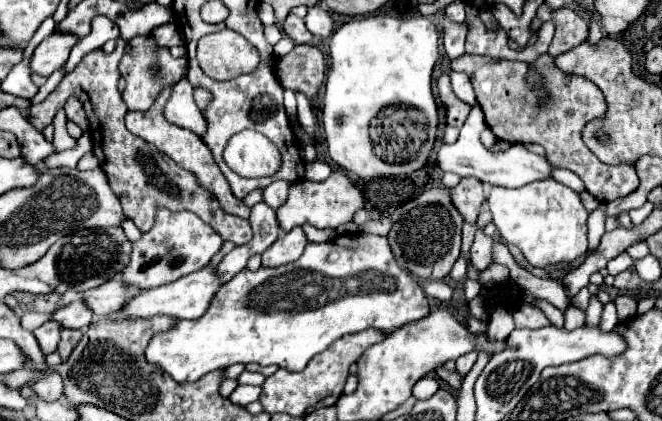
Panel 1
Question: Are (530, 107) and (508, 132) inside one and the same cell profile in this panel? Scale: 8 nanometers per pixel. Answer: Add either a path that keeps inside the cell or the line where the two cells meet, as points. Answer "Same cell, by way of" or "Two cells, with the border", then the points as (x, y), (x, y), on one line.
Same cell, by way of (517, 121)

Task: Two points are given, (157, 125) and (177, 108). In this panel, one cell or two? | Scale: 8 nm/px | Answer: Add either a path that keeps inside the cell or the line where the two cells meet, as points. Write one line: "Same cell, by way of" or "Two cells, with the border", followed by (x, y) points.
Two cells, with the border (175, 83), (168, 104), (165, 106), (165, 118), (170, 123), (186, 128), (202, 137)

